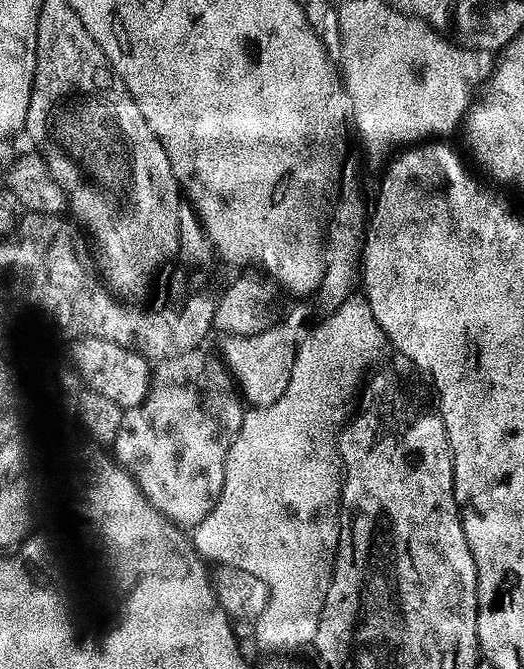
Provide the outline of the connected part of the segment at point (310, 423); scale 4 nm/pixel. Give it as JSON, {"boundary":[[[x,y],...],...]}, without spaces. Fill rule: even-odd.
{"boundary":[[[363,298],[344,300],[325,316],[328,317],[321,324],[314,325],[312,333],[308,337],[305,335],[299,341],[292,368],[289,370],[289,382],[287,382],[286,390],[283,390],[282,396],[265,408],[249,407],[245,411],[240,422],[240,428],[237,429],[235,436],[228,441],[228,453],[224,458],[224,477],[220,483],[220,492],[216,495],[216,501],[207,514],[204,515],[202,522],[198,522],[190,532],[192,547],[200,553],[205,561],[213,562],[212,560],[217,560],[215,562],[217,565],[246,570],[250,574],[254,574],[254,578],[258,578],[268,588],[268,607],[264,608],[262,614],[256,617],[254,621],[256,644],[260,648],[265,648],[268,652],[288,652],[291,648],[298,647],[307,636],[308,639],[315,637],[316,627],[320,621],[322,606],[324,605],[324,592],[328,588],[327,579],[330,575],[330,565],[336,550],[336,533],[338,531],[336,507],[340,498],[340,482],[342,479],[341,473],[338,471],[338,437],[340,429],[346,420],[344,407],[348,403],[350,403],[349,405],[353,403],[354,397],[361,387],[362,377],[369,371],[368,363],[375,358],[376,351],[382,346],[385,347],[386,344],[384,331],[380,329],[378,322],[374,322],[374,314],[370,314],[368,301]]]}

